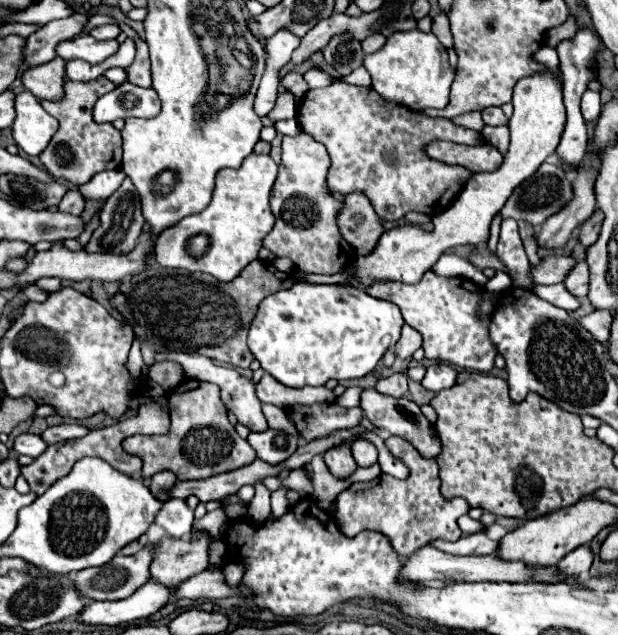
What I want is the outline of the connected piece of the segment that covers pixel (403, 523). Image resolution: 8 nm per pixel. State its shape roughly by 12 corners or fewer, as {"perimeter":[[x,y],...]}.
{"perimeter":[[388,449],[408,479],[354,483],[336,499],[344,535],[378,531],[400,557],[456,541],[464,499],[444,499],[436,459]]}

